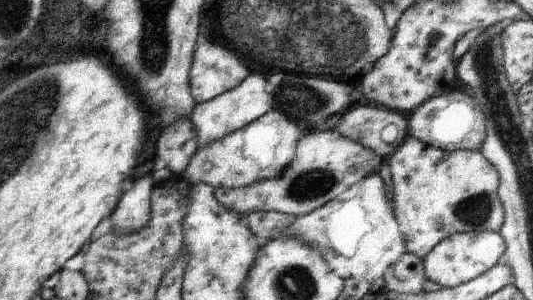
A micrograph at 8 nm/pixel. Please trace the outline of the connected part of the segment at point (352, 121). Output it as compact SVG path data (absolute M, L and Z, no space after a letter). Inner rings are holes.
M372 105L356 106L345 113L336 130L344 137L360 143L365 148L375 151L380 157L394 153L408 136L408 122L400 114L389 109L380 109ZM386 125L396 125L398 137L392 143L385 143L380 133Z

